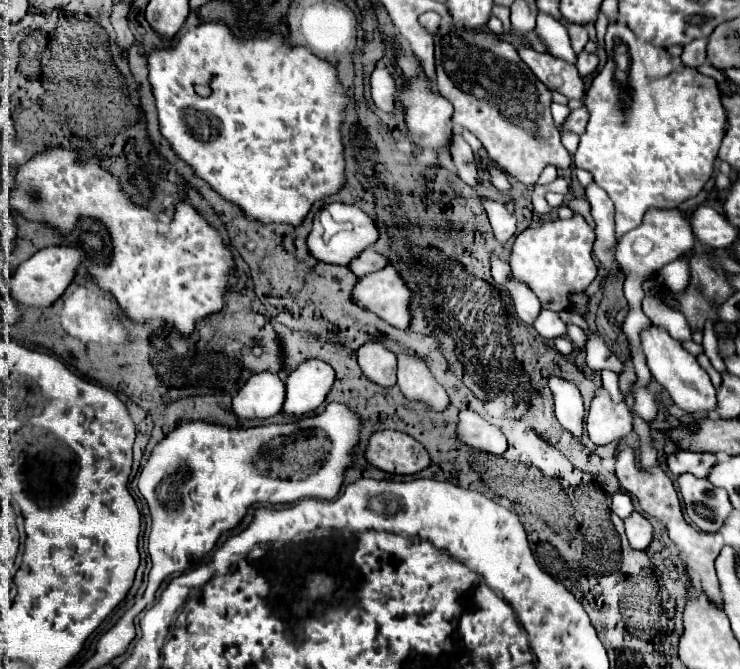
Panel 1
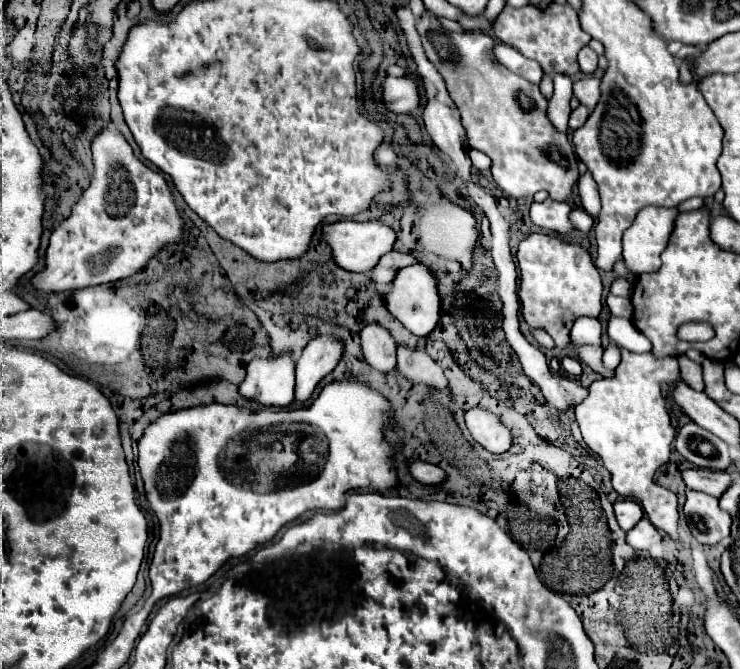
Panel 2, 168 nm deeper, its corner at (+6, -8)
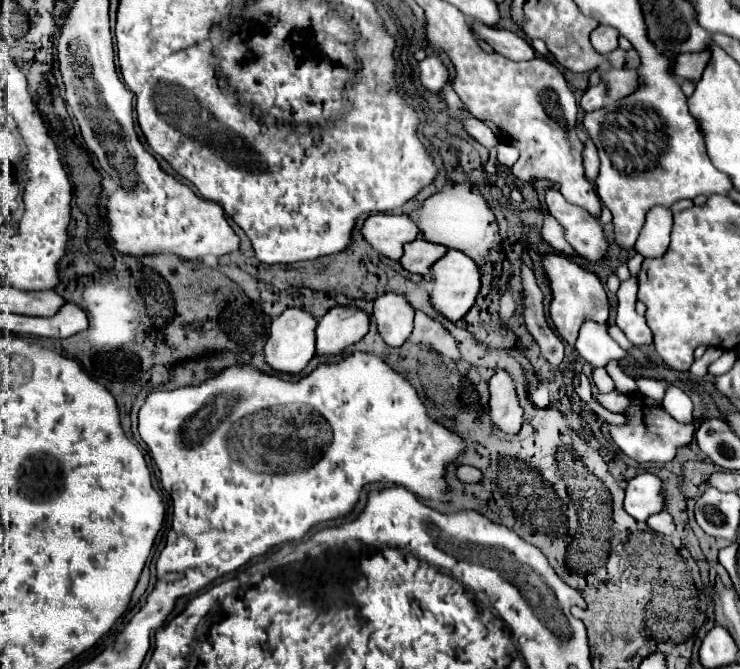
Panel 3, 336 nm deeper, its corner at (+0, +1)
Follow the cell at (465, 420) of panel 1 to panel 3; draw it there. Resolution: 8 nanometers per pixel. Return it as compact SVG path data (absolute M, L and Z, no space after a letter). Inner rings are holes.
M498 371L490 379L490 419L506 435L518 435L522 427L522 407L518 403L514 383L506 371Z

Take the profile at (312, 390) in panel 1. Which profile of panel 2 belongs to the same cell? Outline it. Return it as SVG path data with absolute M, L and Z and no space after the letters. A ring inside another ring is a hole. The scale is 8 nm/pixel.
M332 334L314 336L302 350L296 364L296 400L308 400L316 384L330 374L342 358L342 338Z

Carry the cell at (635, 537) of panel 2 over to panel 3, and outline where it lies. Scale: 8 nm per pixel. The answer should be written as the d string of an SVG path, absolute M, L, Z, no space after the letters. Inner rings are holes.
M660 511L656 515L650 515L648 517L648 527L656 533L662 533L662 535L672 535L674 533L674 523L672 523L672 517L666 513L666 511Z

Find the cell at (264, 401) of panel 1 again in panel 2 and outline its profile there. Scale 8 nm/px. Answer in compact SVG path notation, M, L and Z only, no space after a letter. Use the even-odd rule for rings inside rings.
M280 352L270 358L254 358L246 368L240 394L262 406L288 406L294 400L296 358L292 352Z

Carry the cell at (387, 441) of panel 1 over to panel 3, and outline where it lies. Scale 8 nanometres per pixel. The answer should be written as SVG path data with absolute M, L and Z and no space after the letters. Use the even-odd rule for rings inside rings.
M458 465L456 467L456 477L464 483L478 483L480 481L480 471L470 465Z

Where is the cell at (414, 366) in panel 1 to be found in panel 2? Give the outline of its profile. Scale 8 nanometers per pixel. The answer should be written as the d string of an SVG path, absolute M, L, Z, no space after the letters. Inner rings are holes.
M406 344L398 346L398 370L414 382L424 382L434 388L448 386L444 370L432 360L432 356L424 350L412 350Z

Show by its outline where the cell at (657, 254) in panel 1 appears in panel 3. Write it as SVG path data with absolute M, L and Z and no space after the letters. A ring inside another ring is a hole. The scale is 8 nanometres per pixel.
M654 207L646 215L646 223L634 243L642 257L660 257L668 249L672 229L672 211L668 207Z

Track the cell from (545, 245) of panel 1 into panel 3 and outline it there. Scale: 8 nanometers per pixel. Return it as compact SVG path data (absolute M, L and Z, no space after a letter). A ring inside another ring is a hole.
M546 253L540 259L542 259L544 275L548 279L548 287L552 291L552 301L548 307L550 323L568 345L574 345L578 337L578 329L584 319L594 319L594 321L608 319L608 297L602 279L586 265L578 265L576 261L572 261L562 253Z

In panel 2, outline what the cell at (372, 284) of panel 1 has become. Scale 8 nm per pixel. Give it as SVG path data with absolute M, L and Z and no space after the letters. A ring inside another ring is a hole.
M414 264L402 268L394 278L394 288L386 294L386 308L394 318L398 318L414 336L428 336L440 320L440 294L438 280L434 272L424 264Z

